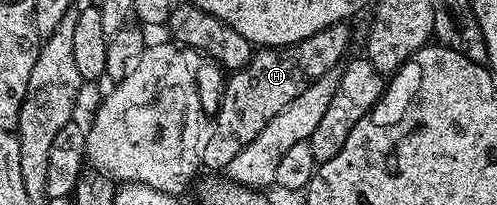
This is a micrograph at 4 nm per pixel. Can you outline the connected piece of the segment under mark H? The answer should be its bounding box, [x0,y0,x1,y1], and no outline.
[202,23,349,170]

